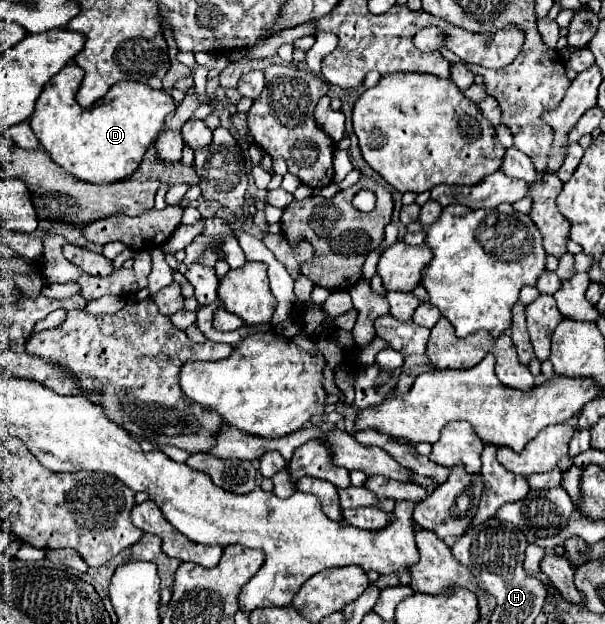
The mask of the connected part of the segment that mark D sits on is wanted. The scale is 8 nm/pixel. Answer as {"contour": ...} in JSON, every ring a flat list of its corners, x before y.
{"contour":[[68,64,66,68,62,68,44,86,44,90,36,102,30,126,36,134,36,138,40,140,40,144,44,144,50,158,56,164,60,164,74,178,88,180,92,184,110,184,116,180,124,180,138,170,146,150,154,144,158,132,162,130,166,114,170,114,174,110,174,100,164,90,154,90,148,84,120,82,118,84,118,96,114,100,104,102,104,104,96,104,92,108,82,108,76,101,76,92,80,88,83,78,84,70,76,64]]}

